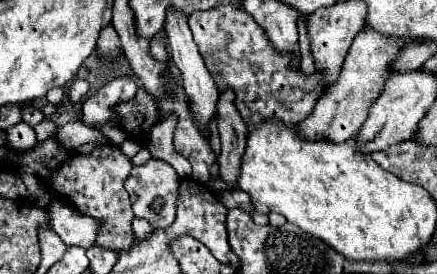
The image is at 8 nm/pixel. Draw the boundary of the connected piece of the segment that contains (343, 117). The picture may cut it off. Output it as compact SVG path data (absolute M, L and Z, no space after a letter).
M362 30L354 38L348 56L342 64L340 82L336 82L336 86L332 86L328 94L322 94L322 98L316 102L308 118L298 122L296 130L300 132L300 138L304 140L318 138L318 140L328 140L338 144L350 140L356 134L356 130L360 130L360 126L364 124L364 118L368 114L368 102L372 102L372 98L380 94L386 78L390 76L388 62L392 62L392 58L396 58L398 52L400 48L396 48L396 42L384 42L380 34L368 34L368 30Z

